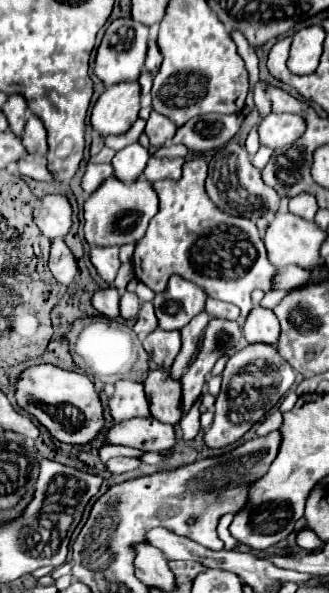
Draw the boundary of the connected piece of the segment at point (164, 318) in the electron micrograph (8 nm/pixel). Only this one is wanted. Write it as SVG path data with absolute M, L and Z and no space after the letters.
M171 276L165 292L153 300L159 328L181 330L195 314L205 310L205 292L181 276Z

